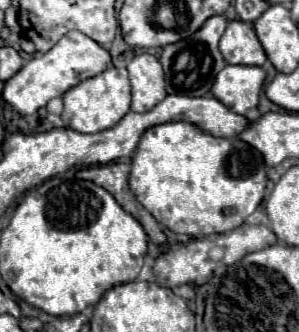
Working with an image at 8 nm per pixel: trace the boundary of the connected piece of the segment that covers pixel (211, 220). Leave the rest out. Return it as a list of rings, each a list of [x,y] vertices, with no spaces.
[[[186,121],[154,125],[140,137],[132,157],[130,191],[158,223],[174,233],[206,237],[226,233],[256,211],[266,193],[266,165],[248,143],[214,137]]]

